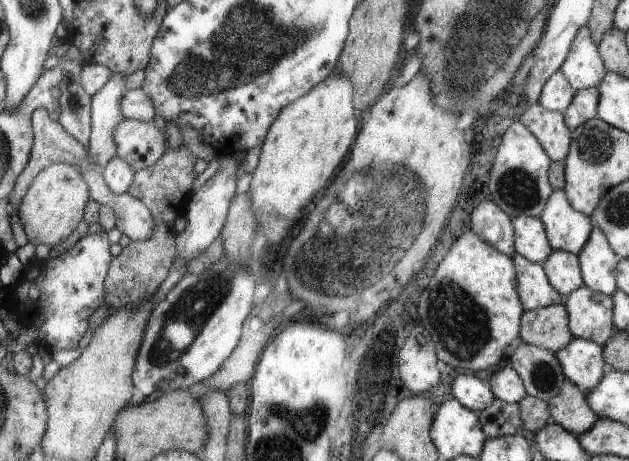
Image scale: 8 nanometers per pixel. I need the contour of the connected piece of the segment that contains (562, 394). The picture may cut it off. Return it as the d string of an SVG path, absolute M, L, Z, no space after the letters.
M567 378L562 390L558 391L548 404L551 421L567 428L577 437L590 431L600 418L592 411L586 393Z

